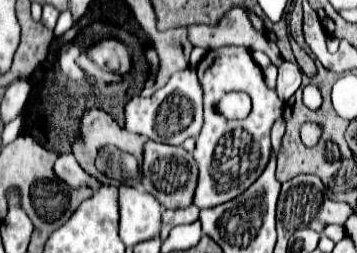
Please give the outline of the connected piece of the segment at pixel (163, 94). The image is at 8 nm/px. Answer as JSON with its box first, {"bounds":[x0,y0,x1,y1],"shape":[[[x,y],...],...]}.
{"bounds":[125,67,203,145],"shape":[[[193,67],[171,75],[165,87],[153,93],[153,97],[133,97],[125,105],[125,129],[149,137],[151,141],[181,145],[187,137],[197,137],[203,119],[203,91]]]}

